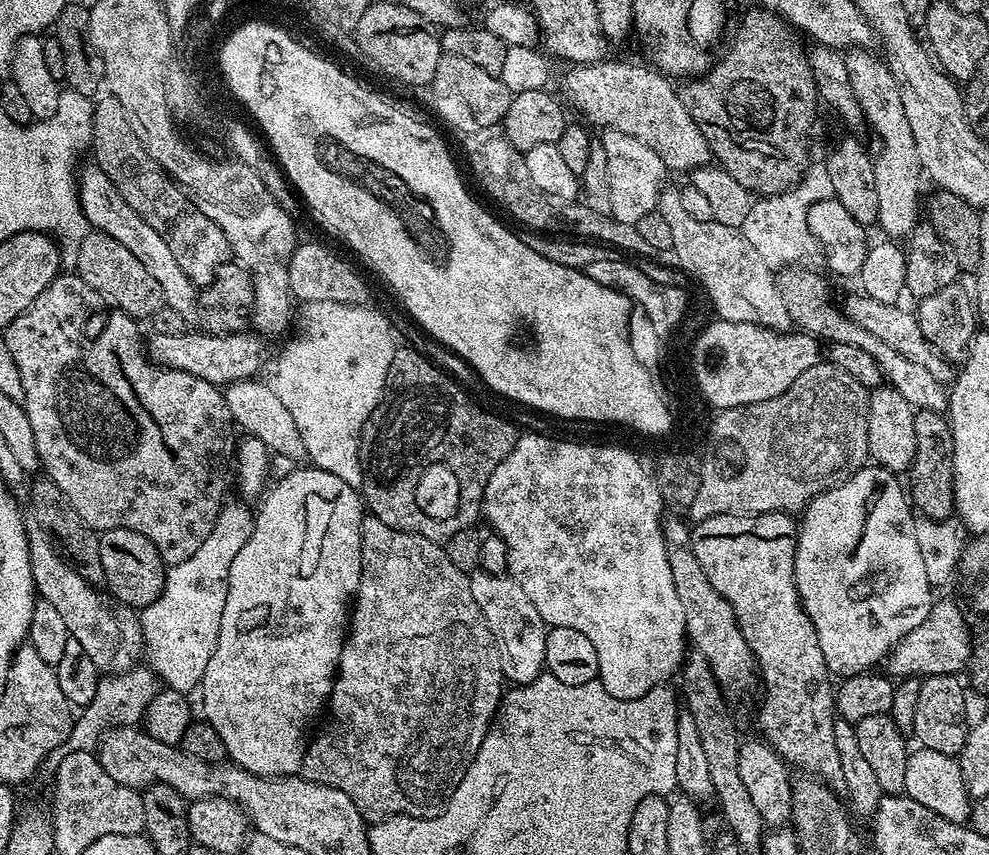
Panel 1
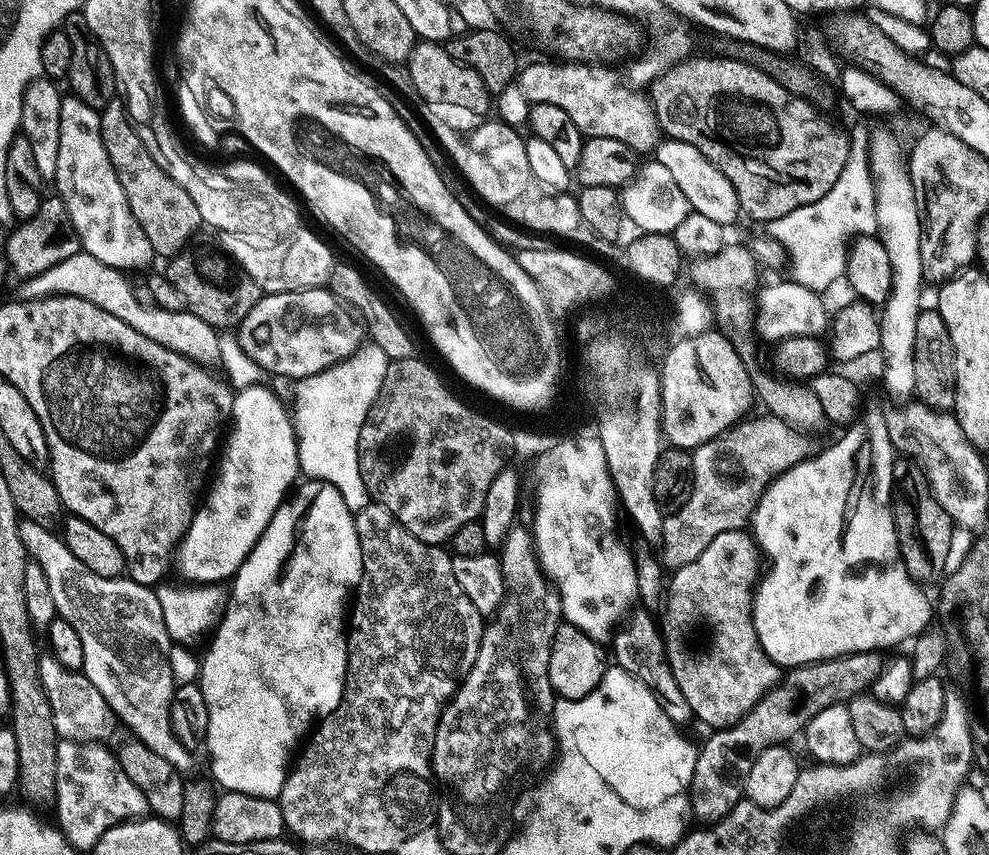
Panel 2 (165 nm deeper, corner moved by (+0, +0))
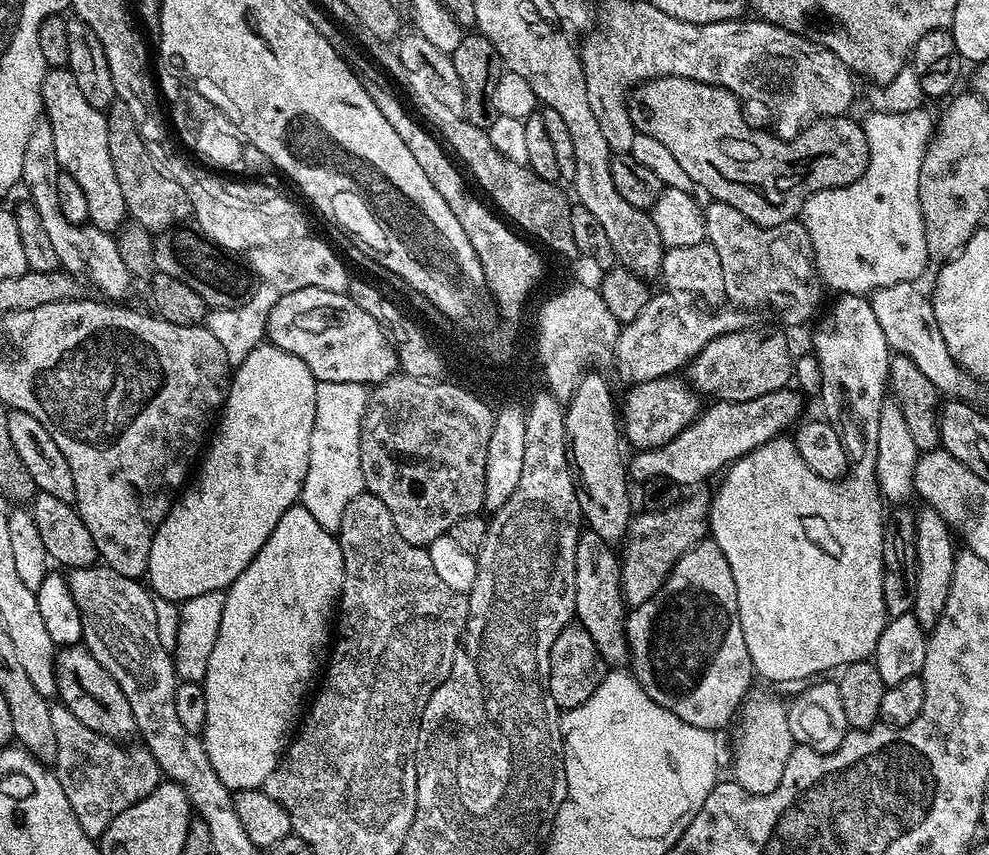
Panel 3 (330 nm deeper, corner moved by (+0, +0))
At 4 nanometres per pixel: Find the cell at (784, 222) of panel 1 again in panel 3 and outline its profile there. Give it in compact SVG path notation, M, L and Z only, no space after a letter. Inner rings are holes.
M912 106L907 110L874 110L868 117L863 117L864 133L870 146L871 158L868 159L868 168L854 183L842 186L840 189L827 188L821 192L815 192L805 202L802 209L802 223L804 229L810 234L812 252L816 255L816 269L820 274L821 281L833 288L833 293L841 294L855 292L871 294L880 288L894 286L896 283L904 281L919 281L919 276L923 274L924 267L930 264L928 247L926 246L926 234L924 233L924 215L920 209L920 199L918 198L918 178L920 177L920 167L924 161L924 151L928 149L928 141L934 135L934 116L928 112L923 112L924 108Z

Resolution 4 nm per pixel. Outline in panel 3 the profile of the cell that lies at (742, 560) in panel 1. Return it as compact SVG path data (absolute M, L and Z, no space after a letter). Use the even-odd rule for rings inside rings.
M711 538L695 544L690 551L682 554L682 558L678 558L678 562L670 570L668 577L664 579L664 585L658 590L658 594L654 594L652 600L642 602L642 606L631 609L627 613L624 632L628 635L627 655L632 655L631 675L635 676L644 693L654 702L658 702L658 706L670 710L675 716L682 718L682 722L690 722L690 726L698 726L702 730L711 733L715 733L716 728L726 727L739 713L740 705L744 703L748 693L753 691L754 669L750 654L746 650L746 638L742 634L742 622L738 610L738 590L734 582L734 574L730 574L730 562L726 560L726 554L718 547L716 541Z

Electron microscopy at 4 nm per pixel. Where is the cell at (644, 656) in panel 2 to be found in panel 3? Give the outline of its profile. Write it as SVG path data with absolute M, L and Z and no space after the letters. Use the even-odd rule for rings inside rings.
M591 530L581 531L576 547L576 573L574 590L576 591L575 619L594 638L594 646L602 658L612 666L620 660L620 652L628 647L628 635L624 632L626 623L626 605L624 592L620 588L621 561L614 553L613 545L608 544Z

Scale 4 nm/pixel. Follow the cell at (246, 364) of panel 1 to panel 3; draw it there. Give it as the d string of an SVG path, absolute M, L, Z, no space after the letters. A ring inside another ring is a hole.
M306 288L283 293L270 312L267 339L302 358L318 382L354 382L375 386L397 375L394 343L385 328L345 293Z

